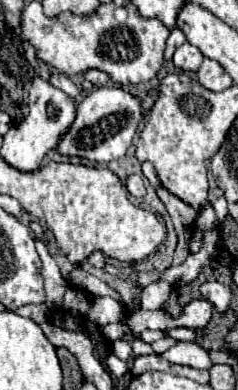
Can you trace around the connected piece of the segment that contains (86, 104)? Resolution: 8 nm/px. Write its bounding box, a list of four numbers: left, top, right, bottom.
[56,86,142,164]

